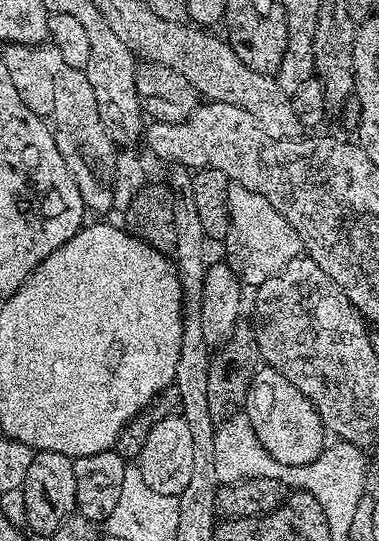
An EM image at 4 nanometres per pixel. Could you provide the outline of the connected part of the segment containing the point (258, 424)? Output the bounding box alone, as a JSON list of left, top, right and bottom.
[250,367,326,465]

